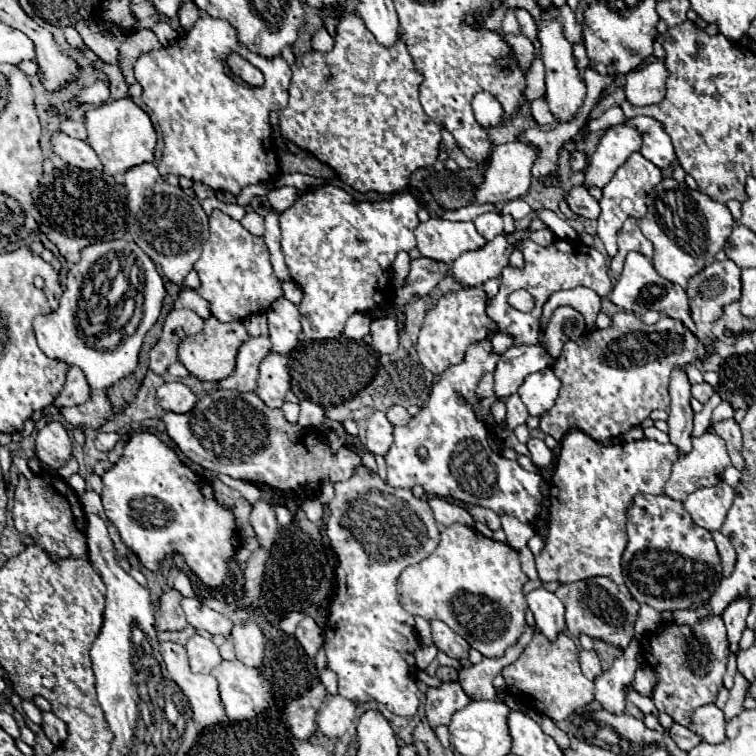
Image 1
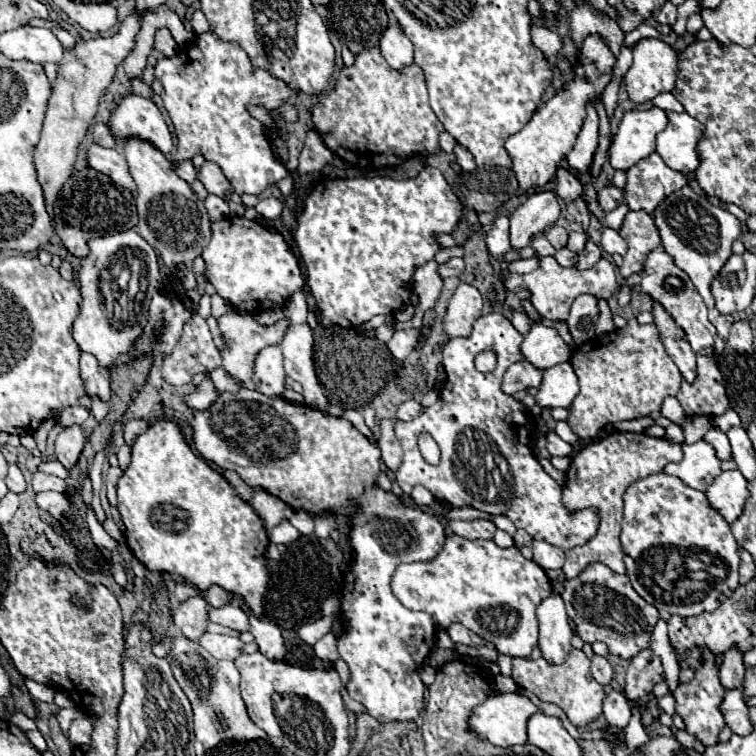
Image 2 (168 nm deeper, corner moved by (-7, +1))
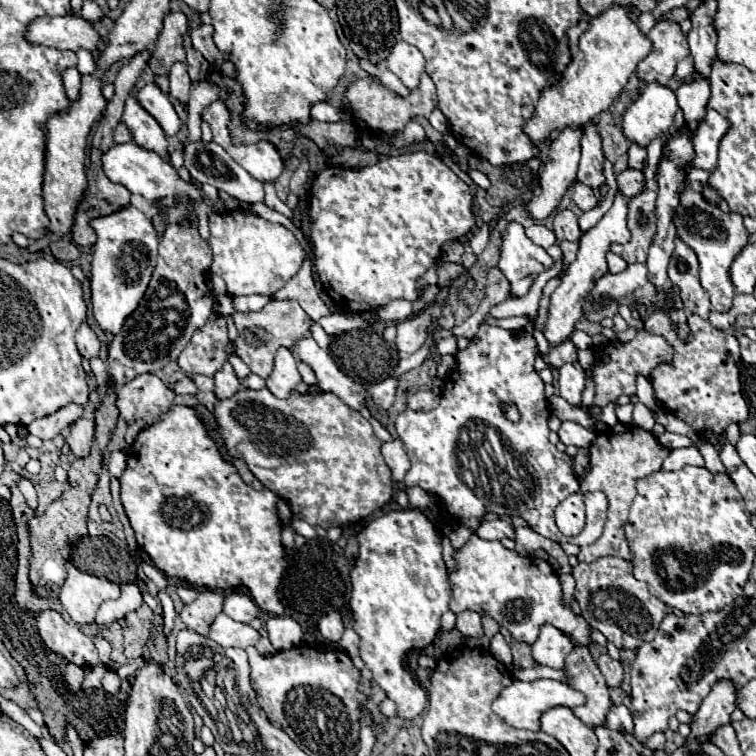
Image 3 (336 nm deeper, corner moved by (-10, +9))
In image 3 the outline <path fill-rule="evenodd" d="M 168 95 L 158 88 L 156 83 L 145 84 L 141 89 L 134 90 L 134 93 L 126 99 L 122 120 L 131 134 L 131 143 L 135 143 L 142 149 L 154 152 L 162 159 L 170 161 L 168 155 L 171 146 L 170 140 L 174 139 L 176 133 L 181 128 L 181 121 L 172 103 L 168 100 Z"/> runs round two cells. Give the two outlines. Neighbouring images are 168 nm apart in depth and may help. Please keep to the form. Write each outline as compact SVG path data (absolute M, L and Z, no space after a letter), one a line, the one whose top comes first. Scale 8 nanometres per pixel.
M156 83L145 84L141 89L134 90L137 103L150 113L162 127L167 138L172 140L181 128L181 121L168 95L158 88Z
M134 93L126 99L121 122L130 131L131 143L170 161L170 155L168 155L171 149L171 146L168 146L168 143L171 143L170 139L167 138L158 121L137 103Z

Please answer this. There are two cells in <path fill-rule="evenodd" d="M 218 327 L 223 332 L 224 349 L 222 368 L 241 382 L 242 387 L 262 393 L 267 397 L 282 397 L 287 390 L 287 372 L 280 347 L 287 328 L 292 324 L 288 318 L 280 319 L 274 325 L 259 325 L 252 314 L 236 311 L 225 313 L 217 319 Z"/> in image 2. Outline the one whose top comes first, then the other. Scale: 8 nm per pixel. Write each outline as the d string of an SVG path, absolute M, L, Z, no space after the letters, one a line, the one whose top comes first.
M232 308L231 311L219 317L217 323L220 331L223 332L225 342L224 349L221 351L222 368L225 368L238 381L246 382L254 375L254 364L258 354L267 346L281 344L292 320L283 318L275 322L274 325L259 325L252 314L236 311L235 308Z
M280 344L262 349L254 364L254 375L242 387L262 393L267 397L282 397L287 390L287 372Z

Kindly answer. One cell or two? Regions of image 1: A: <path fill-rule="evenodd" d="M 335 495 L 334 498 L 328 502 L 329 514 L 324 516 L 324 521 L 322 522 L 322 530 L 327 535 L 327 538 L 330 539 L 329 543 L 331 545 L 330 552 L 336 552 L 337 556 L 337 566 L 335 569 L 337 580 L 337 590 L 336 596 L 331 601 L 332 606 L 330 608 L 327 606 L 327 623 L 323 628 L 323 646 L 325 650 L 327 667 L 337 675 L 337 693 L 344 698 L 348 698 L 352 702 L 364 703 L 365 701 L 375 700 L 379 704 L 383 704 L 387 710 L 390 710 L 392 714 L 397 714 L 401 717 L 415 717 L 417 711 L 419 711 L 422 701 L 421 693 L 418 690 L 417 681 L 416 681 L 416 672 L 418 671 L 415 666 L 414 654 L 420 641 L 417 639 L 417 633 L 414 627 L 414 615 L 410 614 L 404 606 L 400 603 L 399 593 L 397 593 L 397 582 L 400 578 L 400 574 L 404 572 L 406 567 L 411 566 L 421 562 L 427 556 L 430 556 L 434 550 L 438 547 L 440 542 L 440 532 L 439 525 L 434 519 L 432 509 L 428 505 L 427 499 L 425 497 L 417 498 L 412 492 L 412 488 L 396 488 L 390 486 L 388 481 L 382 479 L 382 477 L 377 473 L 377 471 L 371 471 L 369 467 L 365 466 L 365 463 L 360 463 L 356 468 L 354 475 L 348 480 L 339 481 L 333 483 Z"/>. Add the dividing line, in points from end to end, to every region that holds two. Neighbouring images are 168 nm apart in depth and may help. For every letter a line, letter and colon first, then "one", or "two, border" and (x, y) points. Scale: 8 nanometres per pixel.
A: one

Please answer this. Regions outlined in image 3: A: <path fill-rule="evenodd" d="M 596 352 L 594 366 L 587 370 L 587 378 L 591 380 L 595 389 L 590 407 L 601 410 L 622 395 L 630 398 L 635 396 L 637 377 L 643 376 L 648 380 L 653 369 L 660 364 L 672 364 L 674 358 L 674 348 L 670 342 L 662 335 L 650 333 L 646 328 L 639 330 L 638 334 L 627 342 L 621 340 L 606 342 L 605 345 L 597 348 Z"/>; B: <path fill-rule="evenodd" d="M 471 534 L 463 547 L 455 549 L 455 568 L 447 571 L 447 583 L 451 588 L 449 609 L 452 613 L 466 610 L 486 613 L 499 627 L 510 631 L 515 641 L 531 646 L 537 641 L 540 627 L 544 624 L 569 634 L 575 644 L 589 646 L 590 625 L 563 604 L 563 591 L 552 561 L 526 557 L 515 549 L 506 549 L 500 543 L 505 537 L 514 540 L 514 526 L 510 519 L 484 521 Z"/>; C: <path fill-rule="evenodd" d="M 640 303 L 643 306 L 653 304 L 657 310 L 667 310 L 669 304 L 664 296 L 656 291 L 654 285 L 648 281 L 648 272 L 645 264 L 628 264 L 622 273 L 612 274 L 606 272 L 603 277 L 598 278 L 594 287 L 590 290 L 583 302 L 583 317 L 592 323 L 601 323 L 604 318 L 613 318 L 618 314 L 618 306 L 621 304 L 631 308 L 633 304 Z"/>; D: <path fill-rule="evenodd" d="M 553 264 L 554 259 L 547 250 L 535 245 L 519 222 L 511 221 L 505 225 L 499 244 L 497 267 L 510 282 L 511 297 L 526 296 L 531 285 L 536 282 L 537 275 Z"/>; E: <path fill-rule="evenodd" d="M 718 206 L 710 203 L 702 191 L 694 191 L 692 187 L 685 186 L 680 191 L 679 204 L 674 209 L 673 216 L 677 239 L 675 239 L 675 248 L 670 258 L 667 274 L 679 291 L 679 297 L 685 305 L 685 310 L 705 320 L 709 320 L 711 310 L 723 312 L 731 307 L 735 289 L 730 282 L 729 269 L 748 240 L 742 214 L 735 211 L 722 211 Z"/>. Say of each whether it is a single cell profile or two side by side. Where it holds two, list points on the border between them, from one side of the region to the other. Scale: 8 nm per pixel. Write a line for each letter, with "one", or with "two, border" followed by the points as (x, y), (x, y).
A: one
B: two, border (474, 531), (481, 538), (499, 540)
C: one
D: one
E: two, border (677, 238), (694, 253), (698, 261), (699, 282), (706, 291), (711, 309)

